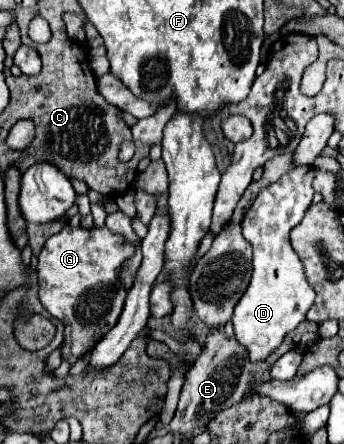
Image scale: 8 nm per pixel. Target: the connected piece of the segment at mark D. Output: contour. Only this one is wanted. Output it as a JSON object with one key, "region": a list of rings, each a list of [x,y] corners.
{"region":[[[297,167],[283,179],[259,193],[247,217],[243,219],[243,237],[253,247],[253,275],[247,291],[235,305],[233,325],[237,341],[247,347],[251,361],[263,361],[273,353],[285,335],[293,331],[315,301],[315,291],[305,279],[301,259],[289,243],[289,233],[301,223],[313,201],[313,169]]]}

